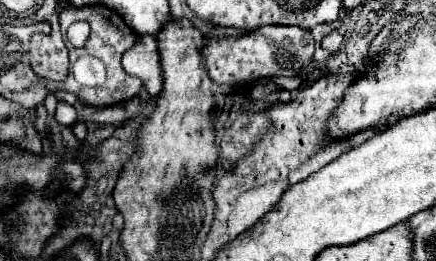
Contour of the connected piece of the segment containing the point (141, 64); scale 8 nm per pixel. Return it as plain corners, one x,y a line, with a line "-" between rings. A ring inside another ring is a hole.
137,36
135,46
123,54
123,70
141,78
143,88
151,98
157,96
163,84
157,40
153,36

